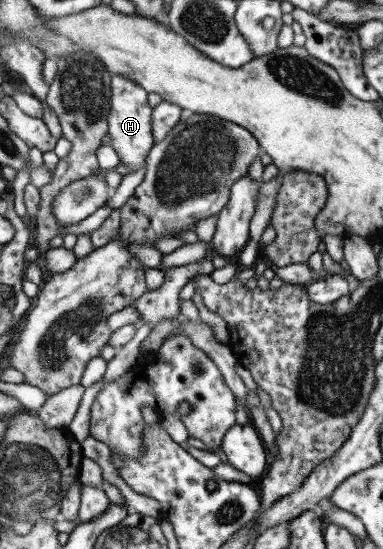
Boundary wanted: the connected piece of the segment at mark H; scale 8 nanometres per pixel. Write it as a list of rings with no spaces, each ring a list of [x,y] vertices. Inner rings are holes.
[[[112,76],[110,80],[110,111],[107,115],[107,133],[110,146],[118,155],[119,164],[126,167],[126,175],[132,174],[145,164],[146,155],[152,145],[151,107],[147,104],[147,93],[130,80]]]

